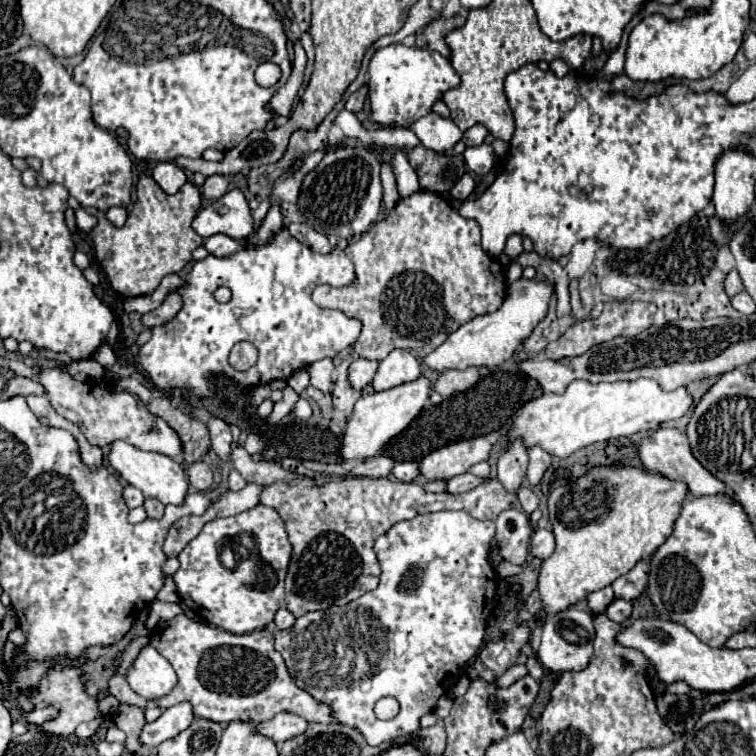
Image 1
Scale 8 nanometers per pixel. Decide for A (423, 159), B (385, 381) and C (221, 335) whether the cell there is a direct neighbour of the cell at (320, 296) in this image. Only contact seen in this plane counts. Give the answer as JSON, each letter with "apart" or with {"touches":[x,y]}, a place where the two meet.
{"A":{"touches":[433,192]},"B":{"touches":[402,349]},"C":{"touches":[339,287]}}

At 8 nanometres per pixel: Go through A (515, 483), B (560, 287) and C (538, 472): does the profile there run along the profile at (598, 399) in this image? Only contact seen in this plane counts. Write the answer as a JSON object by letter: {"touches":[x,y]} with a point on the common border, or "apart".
{"A":{"touches":[520,441]},"B":"apart","C":{"touches":[541,448]}}

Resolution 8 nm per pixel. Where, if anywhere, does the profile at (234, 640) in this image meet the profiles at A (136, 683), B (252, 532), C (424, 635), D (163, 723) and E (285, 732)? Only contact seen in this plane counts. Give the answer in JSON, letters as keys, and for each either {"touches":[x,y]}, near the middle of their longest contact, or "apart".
{"A":{"touches":[171,666]},"B":{"touches":[235,632]},"C":{"touches":[296,684]},"D":{"touches":[182,702]},"E":{"touches":[282,712]}}

